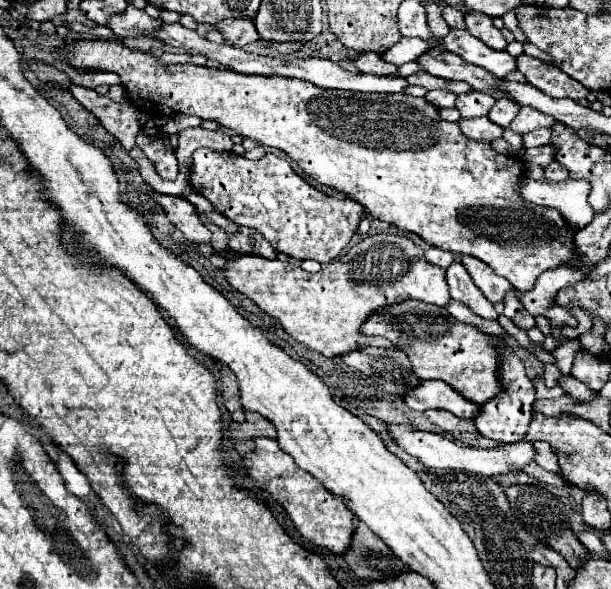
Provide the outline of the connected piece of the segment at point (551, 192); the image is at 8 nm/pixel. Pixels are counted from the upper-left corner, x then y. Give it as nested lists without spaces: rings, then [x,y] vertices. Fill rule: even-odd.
[[[525,177],[525,185],[521,195],[525,201],[535,205],[545,205],[559,209],[559,213],[575,227],[585,227],[593,219],[595,211],[587,203],[587,195],[591,191],[591,183],[583,179],[565,179],[559,183],[535,181]]]

